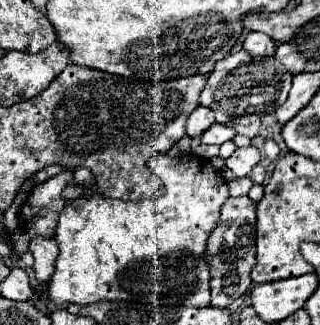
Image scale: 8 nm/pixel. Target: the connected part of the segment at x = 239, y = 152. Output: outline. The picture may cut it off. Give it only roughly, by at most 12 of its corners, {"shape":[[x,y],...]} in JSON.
{"shape":[[255,146],[237,148],[225,166],[235,176],[247,176],[261,160]]}

